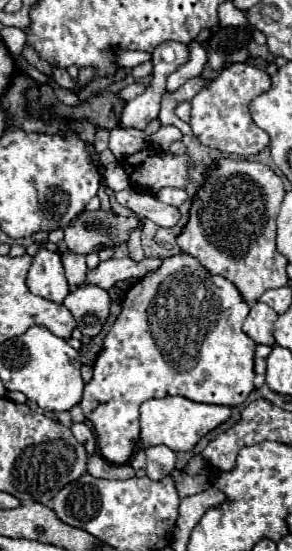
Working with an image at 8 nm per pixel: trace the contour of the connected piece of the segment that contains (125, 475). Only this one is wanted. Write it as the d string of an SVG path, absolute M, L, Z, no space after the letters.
M99 453L89 457L87 473L91 473L93 477L101 477L101 479L131 479L131 477L135 477L135 471L129 463L123 463L123 465L107 463L107 459L103 459Z

